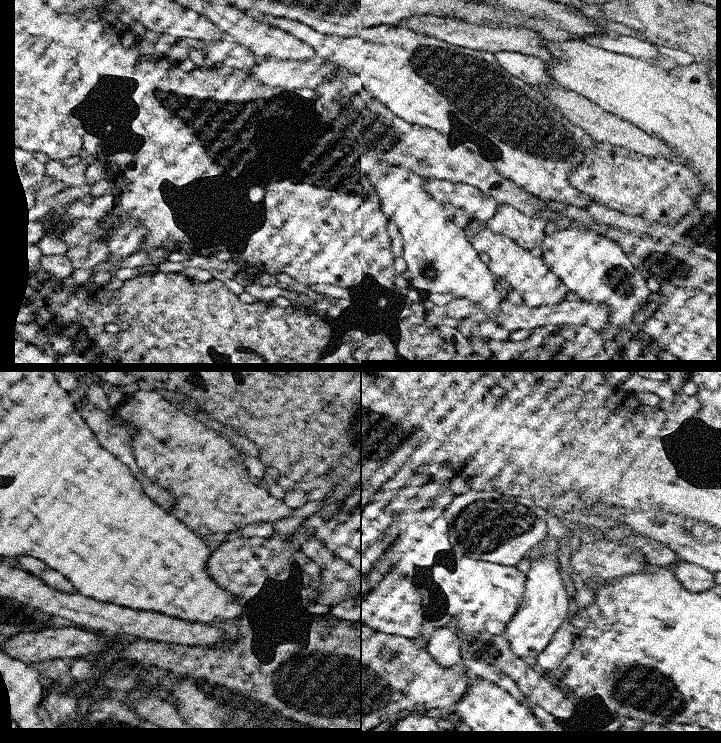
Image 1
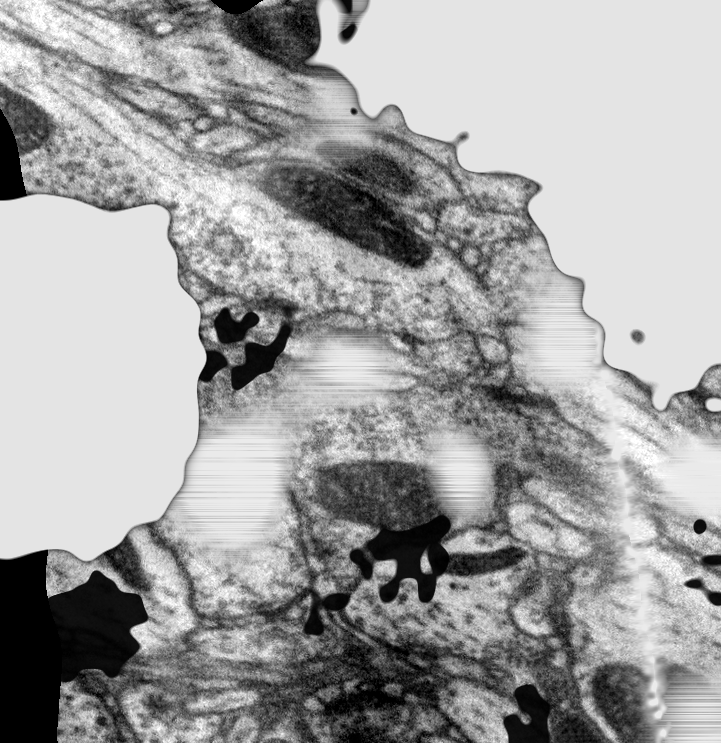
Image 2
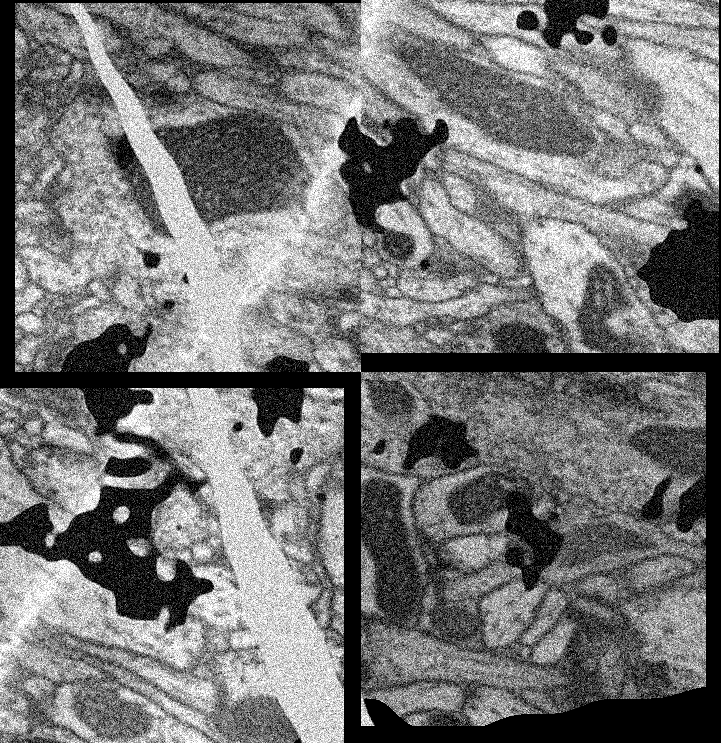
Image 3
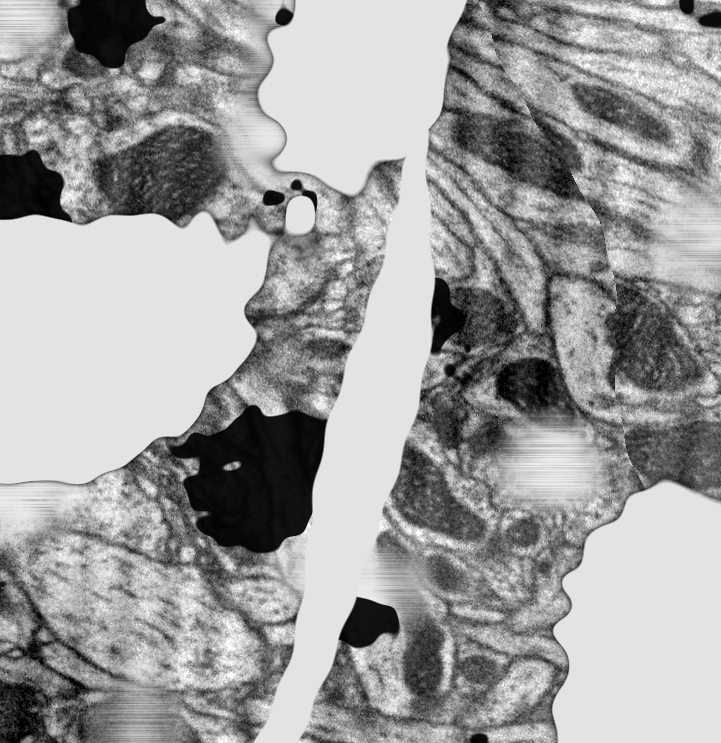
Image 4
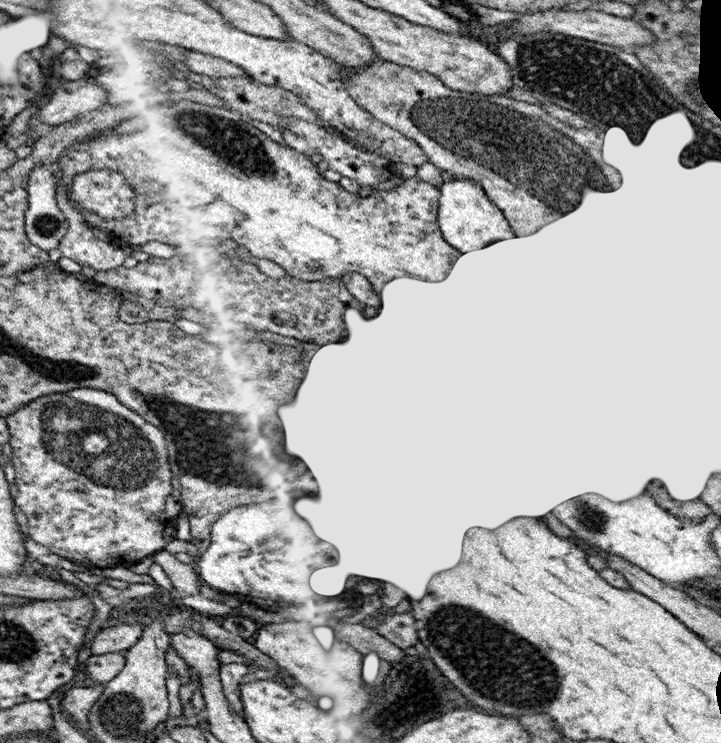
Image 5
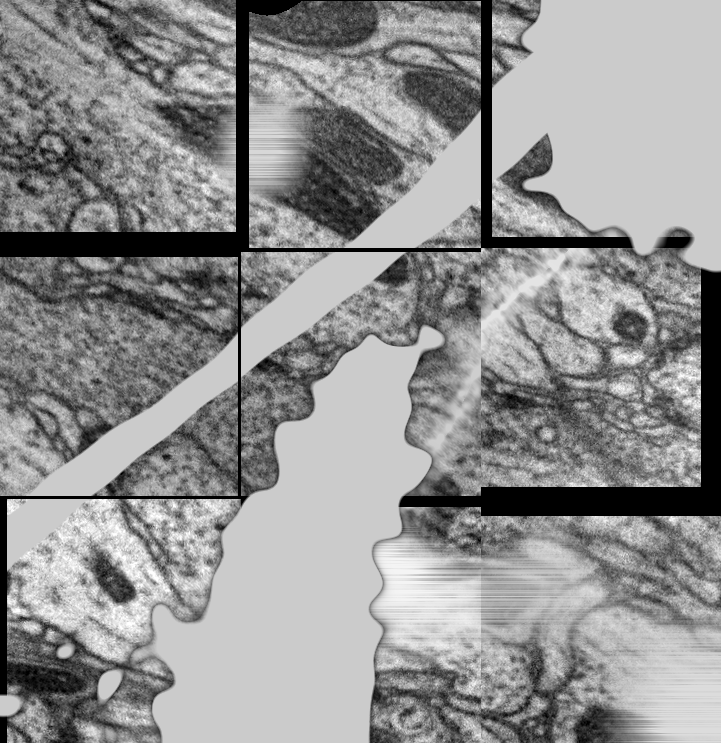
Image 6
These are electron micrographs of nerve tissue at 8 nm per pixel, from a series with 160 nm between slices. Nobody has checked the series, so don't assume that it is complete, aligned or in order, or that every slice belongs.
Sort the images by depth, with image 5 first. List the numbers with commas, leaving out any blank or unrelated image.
5, 2, 6, 1, 3, 4

